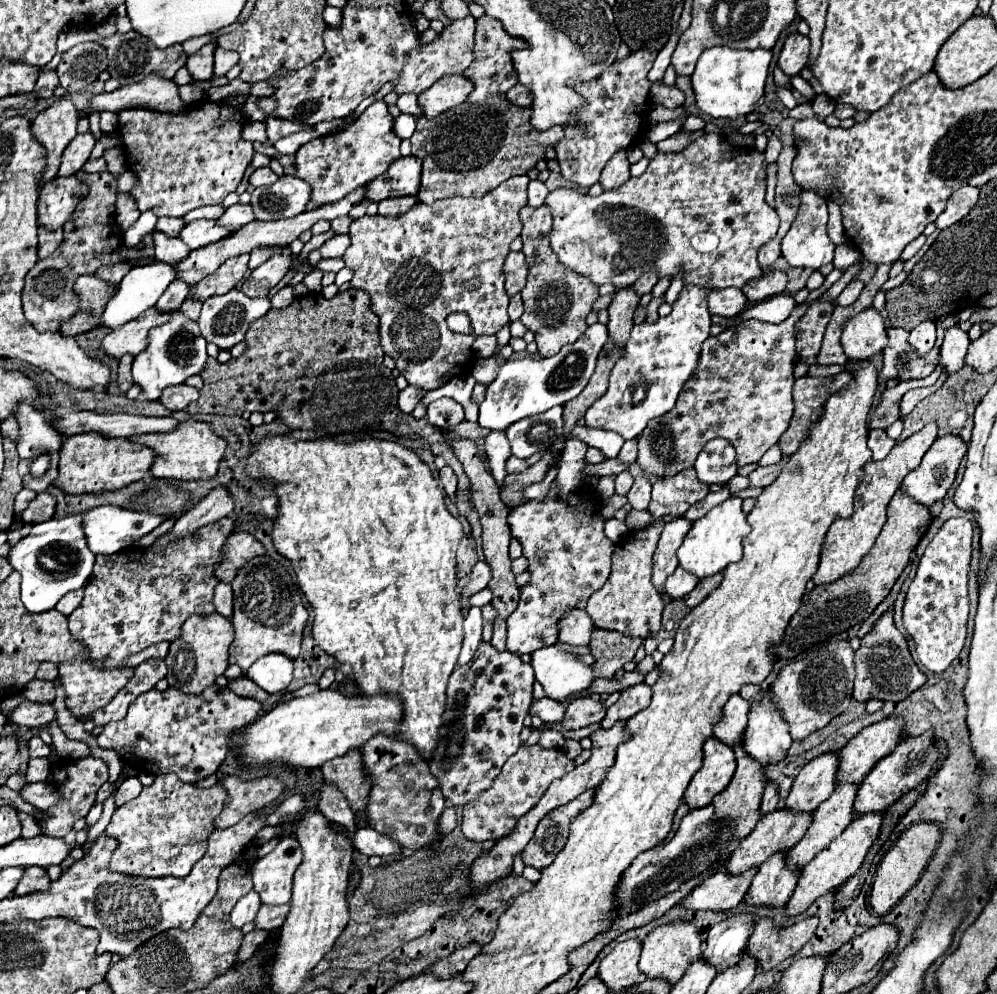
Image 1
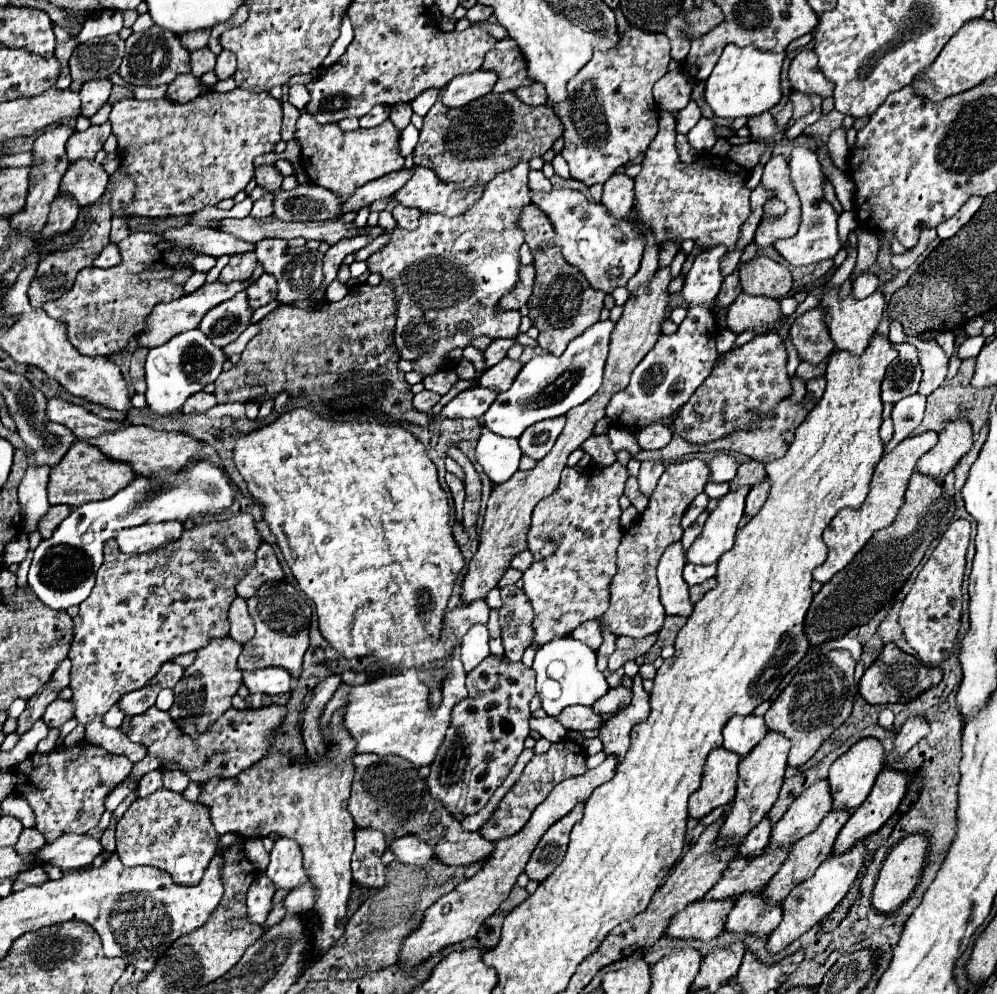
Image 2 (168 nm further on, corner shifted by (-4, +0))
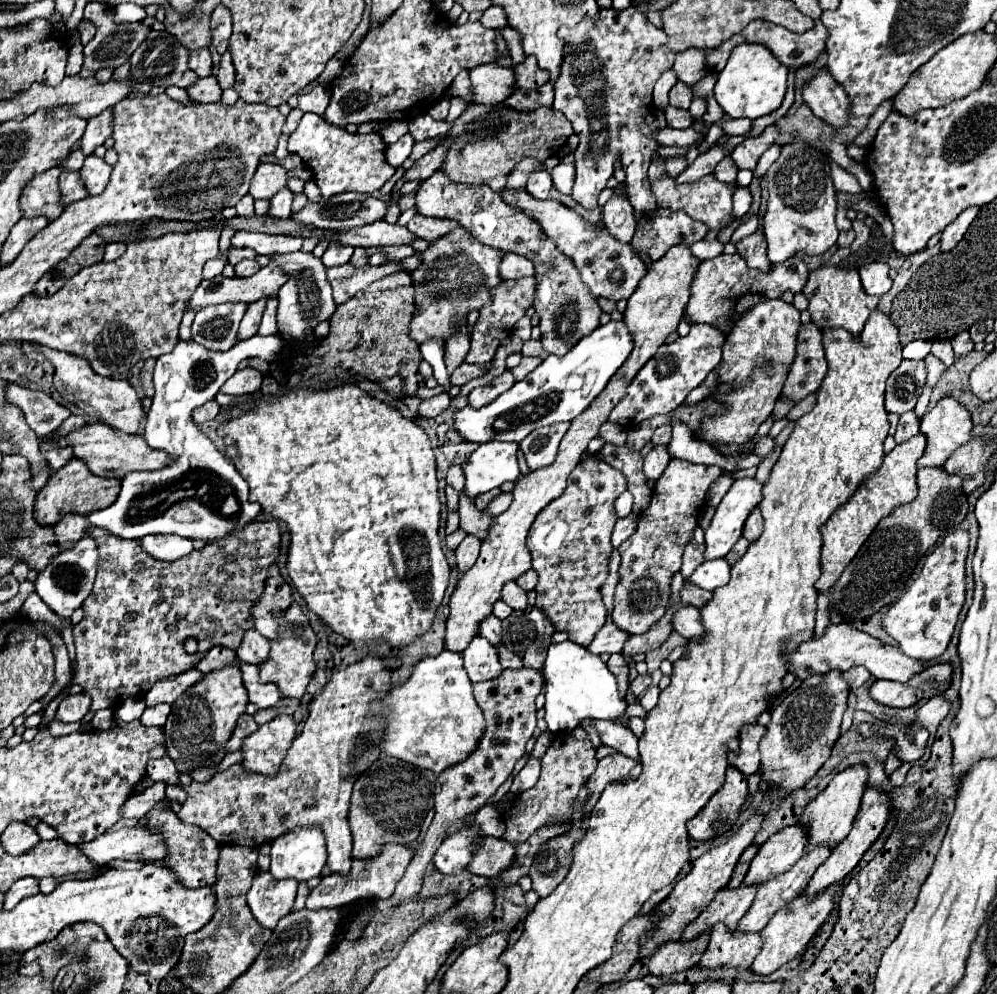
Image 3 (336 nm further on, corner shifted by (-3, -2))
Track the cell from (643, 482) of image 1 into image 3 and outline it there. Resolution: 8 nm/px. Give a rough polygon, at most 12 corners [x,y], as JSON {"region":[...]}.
{"region":[[653,446],[643,472],[657,480],[671,462],[667,446]]}

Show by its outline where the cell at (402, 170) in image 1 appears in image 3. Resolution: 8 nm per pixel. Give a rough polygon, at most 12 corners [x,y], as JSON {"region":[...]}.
{"region":[[435,172],[423,216],[535,264],[549,354],[599,326],[601,308],[555,242],[489,186]]}

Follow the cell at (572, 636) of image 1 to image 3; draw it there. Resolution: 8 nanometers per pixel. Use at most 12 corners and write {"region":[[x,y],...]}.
{"region":[[609,616],[587,646],[593,654],[623,650],[629,634]]}

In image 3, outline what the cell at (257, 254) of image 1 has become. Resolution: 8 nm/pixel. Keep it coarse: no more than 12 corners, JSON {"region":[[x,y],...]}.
{"region":[[305,252],[273,258],[291,276],[277,328],[299,344],[337,308],[327,268]]}

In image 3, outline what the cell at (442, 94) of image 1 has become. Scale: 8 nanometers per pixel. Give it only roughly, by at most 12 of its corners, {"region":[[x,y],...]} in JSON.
{"region":[[513,66],[473,68],[475,104],[495,106],[511,96]]}

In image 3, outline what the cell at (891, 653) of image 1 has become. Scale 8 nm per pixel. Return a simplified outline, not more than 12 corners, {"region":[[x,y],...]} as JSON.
{"region":[[949,662],[909,682],[875,680],[869,694],[891,708],[909,708],[943,694],[953,678]]}

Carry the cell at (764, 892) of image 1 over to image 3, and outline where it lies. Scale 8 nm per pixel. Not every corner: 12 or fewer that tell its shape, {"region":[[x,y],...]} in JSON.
{"region":[[711,930],[701,968],[749,968],[759,934]]}

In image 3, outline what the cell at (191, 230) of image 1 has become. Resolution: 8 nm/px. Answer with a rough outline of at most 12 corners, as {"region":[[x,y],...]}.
{"region":[[385,220],[341,230],[349,246],[401,246],[417,238]]}

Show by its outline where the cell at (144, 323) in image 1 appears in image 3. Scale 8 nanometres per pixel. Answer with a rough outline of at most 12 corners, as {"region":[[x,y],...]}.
{"region":[[269,260],[249,278],[203,280],[189,308],[257,302],[277,294],[287,272]]}

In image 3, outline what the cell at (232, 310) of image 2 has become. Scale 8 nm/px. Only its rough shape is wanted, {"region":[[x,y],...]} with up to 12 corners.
{"region":[[247,304],[205,306],[191,326],[207,350],[229,350]]}

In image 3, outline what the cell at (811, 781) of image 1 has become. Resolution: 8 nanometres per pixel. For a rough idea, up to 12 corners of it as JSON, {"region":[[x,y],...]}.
{"region":[[789,826],[751,860],[743,884],[787,872],[807,846],[807,830]]}

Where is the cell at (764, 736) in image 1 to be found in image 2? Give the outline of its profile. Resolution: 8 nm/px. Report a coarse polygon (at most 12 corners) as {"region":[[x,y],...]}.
{"region":[[766,736],[742,758],[720,842],[742,842],[778,798],[788,738]]}

